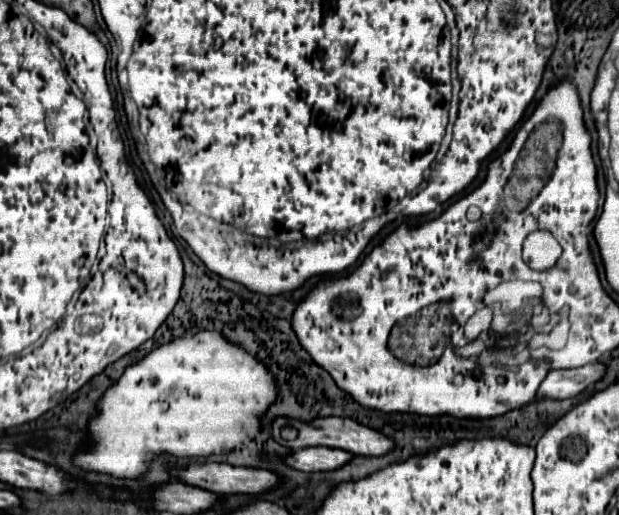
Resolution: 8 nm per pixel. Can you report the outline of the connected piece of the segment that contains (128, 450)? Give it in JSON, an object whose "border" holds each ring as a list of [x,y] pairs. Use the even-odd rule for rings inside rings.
{"border":[[[210,331],[182,337],[154,349],[142,361],[130,365],[104,393],[98,403],[98,415],[88,425],[90,437],[94,439],[94,449],[90,455],[76,455],[74,463],[88,471],[136,479],[146,471],[154,453],[170,453],[174,457],[206,457],[210,453],[228,451],[236,443],[256,437],[260,431],[260,417],[268,405],[274,403],[274,399],[274,377],[240,345],[232,345],[218,333]]]}

